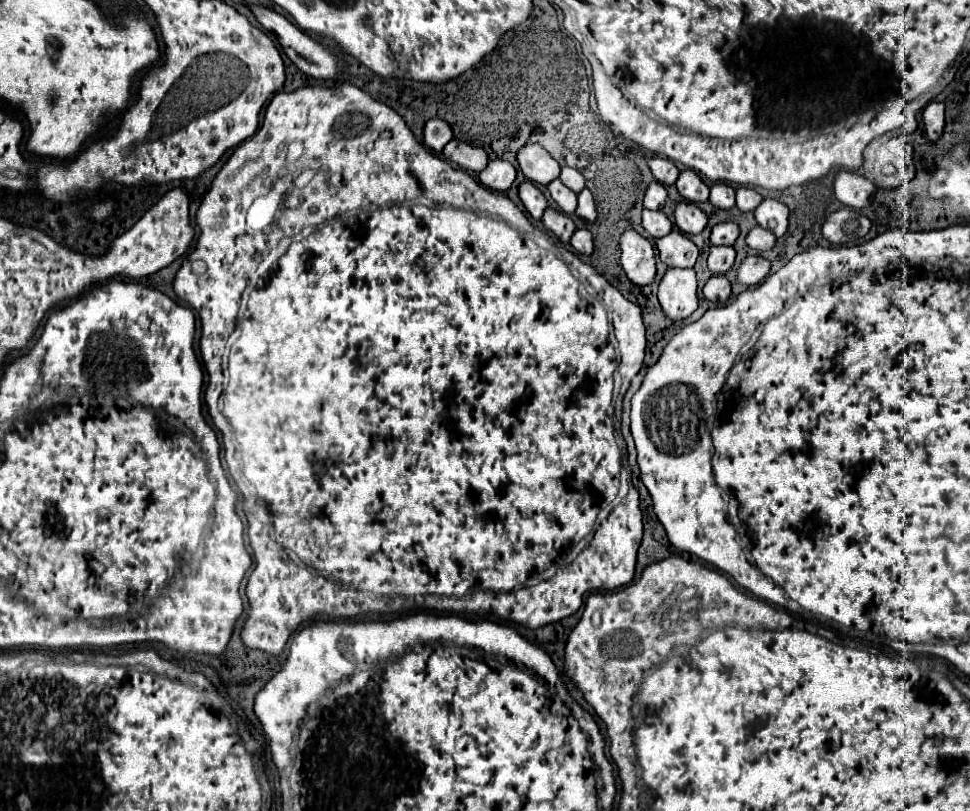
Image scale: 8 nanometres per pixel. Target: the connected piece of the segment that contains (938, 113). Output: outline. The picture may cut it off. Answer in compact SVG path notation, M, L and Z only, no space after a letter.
M929 103L923 111L923 127L925 137L933 143L941 137L945 125L945 105L943 103Z

